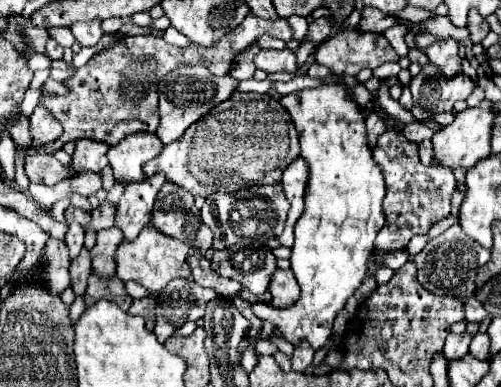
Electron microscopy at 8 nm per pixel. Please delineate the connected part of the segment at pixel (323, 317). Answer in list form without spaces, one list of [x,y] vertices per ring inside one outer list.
[[[333,82],[333,84],[321,84],[319,88],[313,88],[313,90],[301,90],[301,92],[293,92],[293,94],[287,94],[287,96],[281,96],[279,98],[281,106],[287,108],[287,112],[291,114],[293,118],[293,124],[299,132],[299,142],[301,142],[301,156],[305,158],[307,166],[309,166],[309,182],[307,182],[307,190],[305,190],[305,210],[301,214],[301,218],[297,220],[295,224],[295,244],[291,248],[291,270],[301,286],[301,296],[299,300],[291,306],[291,308],[273,308],[265,302],[255,302],[253,304],[253,312],[261,318],[261,320],[269,320],[273,322],[285,336],[287,342],[291,344],[299,344],[299,340],[307,340],[315,350],[319,350],[327,338],[331,336],[331,328],[333,328],[333,320],[337,316],[337,312],[345,306],[347,298],[353,296],[353,292],[361,286],[361,280],[367,272],[367,258],[371,256],[373,252],[373,242],[375,242],[375,236],[377,232],[381,230],[381,226],[385,224],[385,216],[383,216],[383,198],[385,198],[385,180],[383,180],[383,174],[381,170],[377,168],[377,162],[373,162],[373,156],[371,156],[371,150],[369,146],[365,146],[365,116],[361,112],[361,106],[351,98],[351,92],[349,92],[349,86],[345,82]]]

